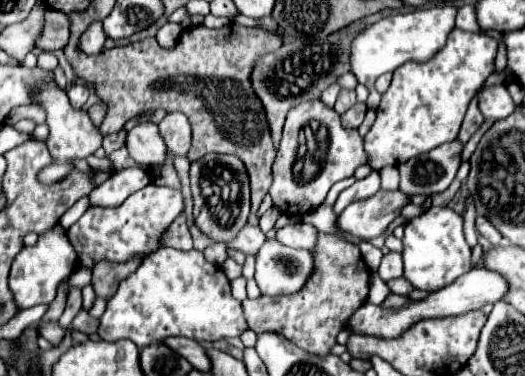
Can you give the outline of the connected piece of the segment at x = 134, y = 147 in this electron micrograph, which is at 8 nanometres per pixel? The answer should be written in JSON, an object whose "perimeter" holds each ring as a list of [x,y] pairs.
{"perimeter":[[[142,122],[130,130],[126,134],[126,148],[138,164],[148,164],[150,168],[166,158],[166,144],[152,122]]]}

